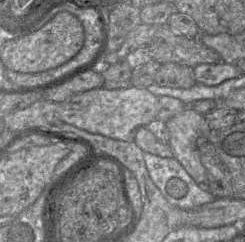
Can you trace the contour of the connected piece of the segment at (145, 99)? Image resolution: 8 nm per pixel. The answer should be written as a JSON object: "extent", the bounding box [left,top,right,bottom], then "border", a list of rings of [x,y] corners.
{"extent":[55,85,159,141],"border":[[[132,85],[114,90],[104,87],[94,88],[55,104],[57,104],[56,117],[64,123],[88,133],[121,141],[132,141],[135,131],[140,127],[146,127],[156,119],[159,111],[158,97],[151,94],[146,88]]]}

